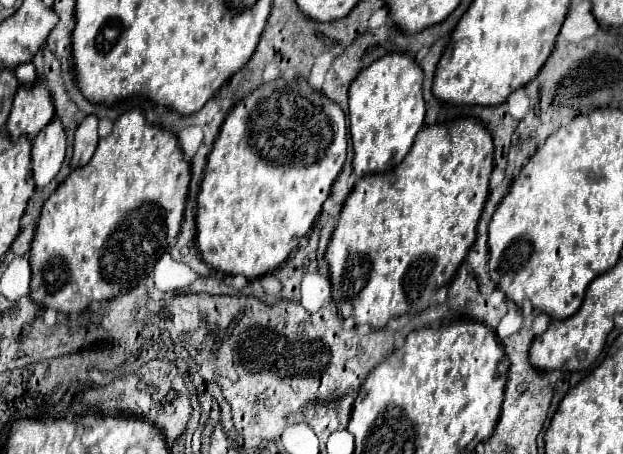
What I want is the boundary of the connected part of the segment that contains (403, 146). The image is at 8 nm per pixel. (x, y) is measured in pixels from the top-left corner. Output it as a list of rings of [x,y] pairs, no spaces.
[[[389,54],[385,58],[379,58],[377,62],[373,62],[373,66],[369,66],[369,70],[363,70],[357,76],[357,82],[353,82],[353,90],[349,90],[349,120],[351,120],[349,130],[351,130],[353,150],[355,150],[353,174],[357,176],[379,174],[385,170],[393,170],[397,164],[403,162],[425,118],[421,84],[423,84],[423,70],[417,68],[417,64],[405,54]]]

